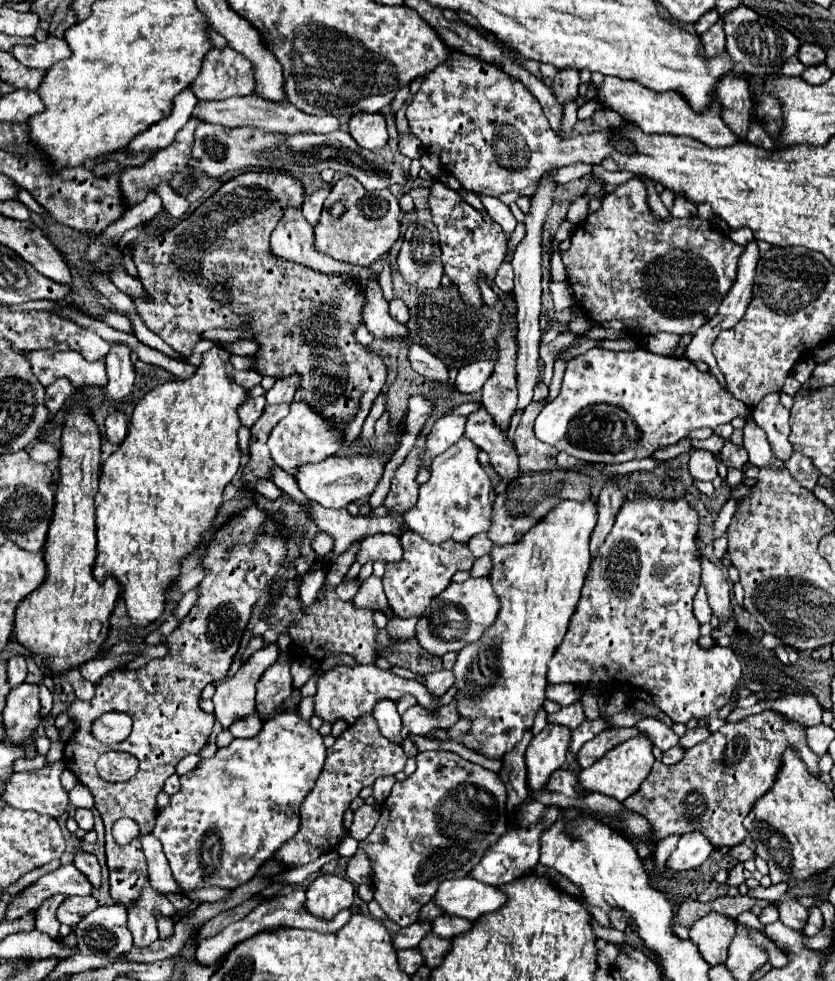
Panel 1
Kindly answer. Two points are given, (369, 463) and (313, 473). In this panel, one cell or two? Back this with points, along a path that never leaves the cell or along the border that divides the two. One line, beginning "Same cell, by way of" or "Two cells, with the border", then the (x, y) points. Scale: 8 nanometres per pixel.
Same cell, by way of (344, 471)

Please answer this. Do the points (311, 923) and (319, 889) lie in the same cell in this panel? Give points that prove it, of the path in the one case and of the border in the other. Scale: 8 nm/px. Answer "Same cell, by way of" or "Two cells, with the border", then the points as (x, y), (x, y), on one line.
Two cells, with the border (304, 888), (304, 908), (313, 917), (330, 921), (342, 910), (350, 909)

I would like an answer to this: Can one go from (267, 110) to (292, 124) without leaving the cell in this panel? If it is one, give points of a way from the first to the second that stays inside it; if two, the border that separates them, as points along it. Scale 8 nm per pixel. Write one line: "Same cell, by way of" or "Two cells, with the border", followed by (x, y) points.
Same cell, by way of (280, 122)

